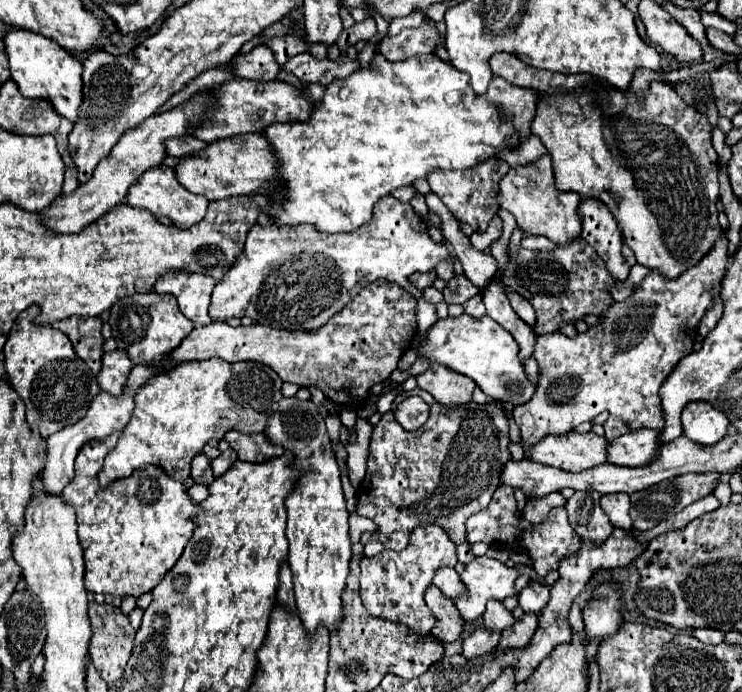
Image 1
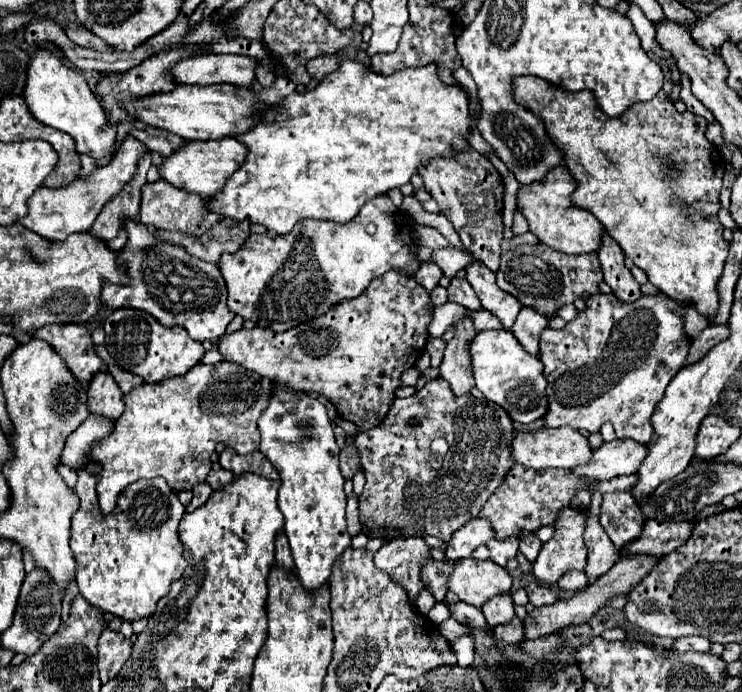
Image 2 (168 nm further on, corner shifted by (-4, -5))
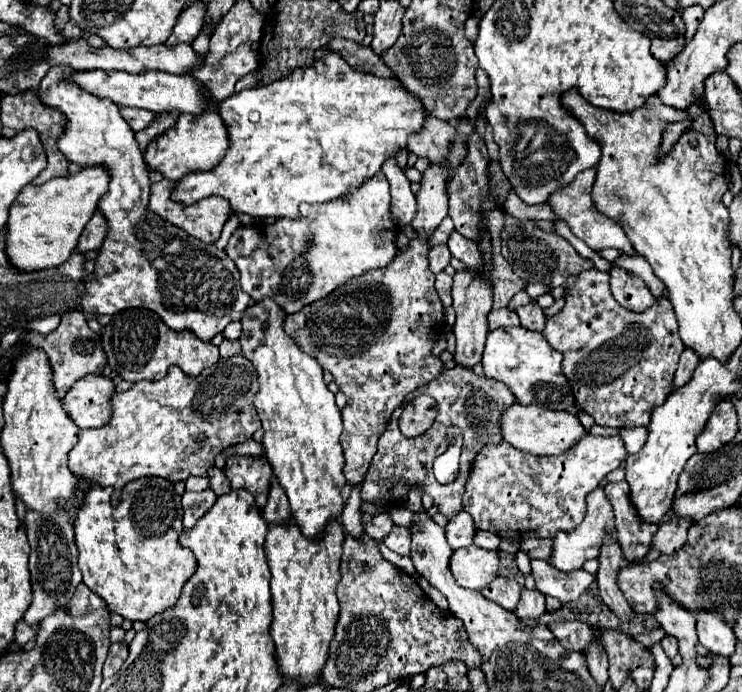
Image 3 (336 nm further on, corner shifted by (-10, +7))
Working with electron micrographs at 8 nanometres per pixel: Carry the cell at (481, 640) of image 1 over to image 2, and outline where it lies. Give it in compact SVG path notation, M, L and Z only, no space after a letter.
M513 618L511 622L507 624L499 624L493 628L495 632L495 638L497 640L503 640L503 642L521 642L525 636L523 636L523 622L519 618Z

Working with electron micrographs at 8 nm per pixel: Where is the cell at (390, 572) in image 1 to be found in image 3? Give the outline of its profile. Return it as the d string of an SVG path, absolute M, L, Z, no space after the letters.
M393 526L393 530L389 532L389 536L385 536L385 546L401 556L409 556L409 548L411 548L411 532L409 528L401 528L401 526Z

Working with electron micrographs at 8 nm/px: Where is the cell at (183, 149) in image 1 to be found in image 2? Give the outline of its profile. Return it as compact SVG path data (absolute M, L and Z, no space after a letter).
M151 126L145 130L133 128L129 134L137 140L141 140L153 154L159 154L159 156L169 156L171 152L175 152L177 148L181 148L185 144L185 140L179 138L177 134L165 132L159 128L151 128Z

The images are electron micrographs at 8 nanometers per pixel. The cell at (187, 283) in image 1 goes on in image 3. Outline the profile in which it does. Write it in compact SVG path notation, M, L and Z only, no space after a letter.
M63 66L51 68L51 72L47 72L47 76L41 80L37 96L43 104L59 110L67 118L67 128L57 142L59 150L67 156L67 160L77 162L81 166L105 164L111 172L109 190L99 200L99 210L109 222L109 232L103 240L99 258L95 260L97 278L95 282L87 284L87 294L81 298L83 312L111 316L127 308L149 308L157 312L171 330L191 330L201 340L211 340L217 332L223 332L227 324L239 320L245 308L251 304L251 298L239 286L239 272L233 260L213 244L205 244L189 236L185 230L169 222L163 222L157 214L151 214L145 208L151 182L149 182L147 166L135 142L135 132L129 128L119 108L111 104L111 100L91 96L83 92L83 88L73 84L73 80L69 80L73 74L75 70L71 68L63 68Z

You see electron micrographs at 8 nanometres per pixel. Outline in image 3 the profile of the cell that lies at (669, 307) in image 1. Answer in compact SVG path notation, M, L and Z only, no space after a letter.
M597 268L581 272L577 282L569 286L569 294L565 296L565 300L565 308L557 316L547 318L543 336L555 350L563 354L563 374L571 384L577 410L587 412L599 426L647 426L653 408L661 406L667 394L673 390L673 374L677 370L679 356L685 348L675 328L675 314L671 302L661 296L655 298L655 304L647 308L647 312L631 312L611 296L609 274L599 272Z

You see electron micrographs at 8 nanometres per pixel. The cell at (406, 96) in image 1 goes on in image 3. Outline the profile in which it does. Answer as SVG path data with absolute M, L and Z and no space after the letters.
M325 52L325 56L319 62L315 62L311 68L305 68L305 70L297 68L287 78L275 80L275 82L265 84L261 88L251 88L251 90L243 90L239 94L229 96L227 100L223 100L219 104L219 116L227 124L229 136L231 136L231 146L229 146L223 162L217 168L209 170L209 172L191 172L191 174L183 176L177 182L175 200L183 202L183 204L193 204L193 202L197 202L197 200L201 200L205 196L221 196L221 198L229 200L229 204L231 204L233 210L239 210L239 212L249 214L249 216L273 216L273 218L287 216L291 220L297 220L299 218L299 210L297 208L299 208L301 202L315 204L315 202L329 202L329 200L343 198L343 196L349 194L349 190L359 188L363 182L367 182L369 178L373 178L375 174L379 174L385 160L397 158L399 150L407 150L407 138L423 130L423 124L425 124L427 116L429 116L429 112L427 112L425 104L419 100L419 96L411 94L397 76L379 78L375 74L361 72L361 70L349 66L347 60L343 60L343 56L339 52Z

